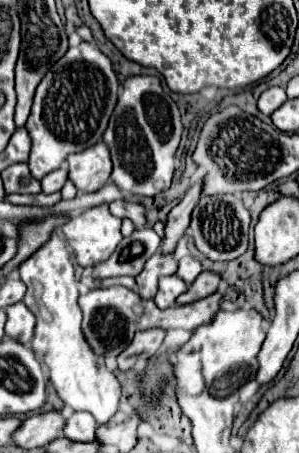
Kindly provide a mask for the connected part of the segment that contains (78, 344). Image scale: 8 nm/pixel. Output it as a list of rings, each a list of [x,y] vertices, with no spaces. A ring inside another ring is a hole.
[[[53,230],[53,236],[45,242],[45,246],[41,246],[29,260],[21,262],[19,274],[27,286],[23,302],[37,318],[31,348],[45,354],[45,364],[49,368],[49,380],[53,388],[67,408],[93,414],[99,426],[107,424],[119,410],[121,384],[115,374],[105,366],[103,358],[93,354],[81,332],[75,268],[71,262],[67,240],[59,234],[59,230]]]

